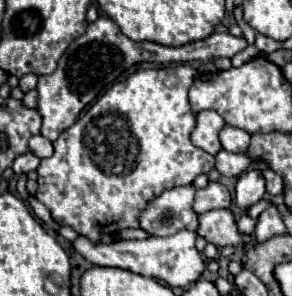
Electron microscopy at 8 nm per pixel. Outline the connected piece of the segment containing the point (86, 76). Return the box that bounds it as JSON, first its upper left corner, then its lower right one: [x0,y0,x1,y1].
[37,16,245,140]

